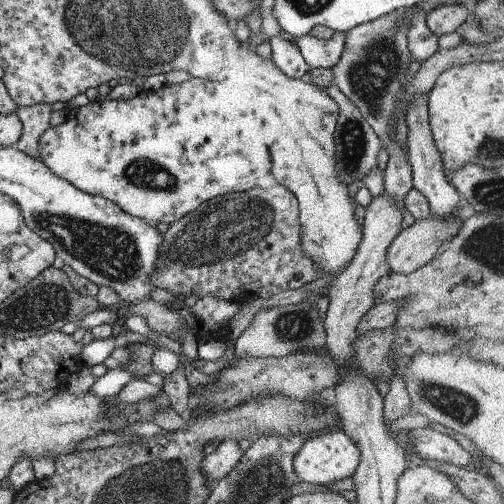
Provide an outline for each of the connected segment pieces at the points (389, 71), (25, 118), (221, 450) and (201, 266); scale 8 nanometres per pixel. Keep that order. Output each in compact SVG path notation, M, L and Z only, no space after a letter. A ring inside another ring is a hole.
M397 8L389 14L377 16L371 22L353 26L344 34L344 47L339 60L332 66L332 83L341 91L345 98L349 98L353 106L359 110L361 118L367 122L379 138L381 146L387 152L387 162L383 171L383 188L387 196L391 196L397 204L402 204L405 194L412 186L412 172L409 166L407 152L401 148L396 139L395 124L388 124L395 120L394 108L397 92L401 90L403 78L411 64L409 48L407 48L407 31L409 28L397 28L397 18L403 16L405 8Z
M33 104L33 106L17 106L15 114L21 122L21 136L14 144L15 148L21 150L23 154L31 156L33 160L39 160L37 154L37 143L39 137L49 127L49 114L51 114L51 106L49 104Z
M225 439L214 451L204 455L199 468L210 487L221 480L243 456L243 451L239 449L237 443L238 441L233 439Z
M268 182L240 193L217 196L199 204L181 220L155 226L163 240L157 250L155 272L149 276L149 282L177 296L193 292L195 298L213 296L238 304L269 298L286 290L300 289L311 280L323 277L323 270L319 270L313 260L301 250L298 212L295 196L277 182Z

